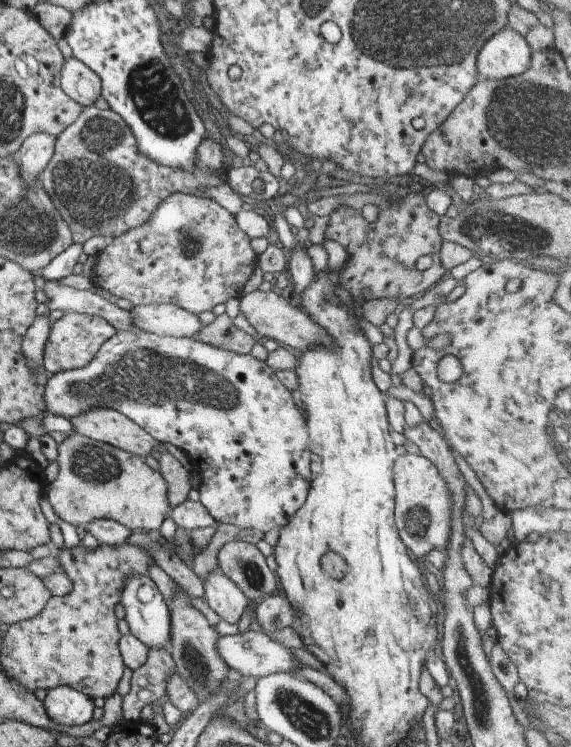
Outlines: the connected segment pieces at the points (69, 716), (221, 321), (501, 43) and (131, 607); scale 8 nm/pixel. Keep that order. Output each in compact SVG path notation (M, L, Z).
M67 685L49 689L42 705L46 715L58 725L81 726L91 720L92 699Z
M225 314L217 316L210 324L201 327L191 338L238 355L249 355L253 344L257 342L257 339L235 327Z
M505 26L478 50L478 76L490 81L516 77L529 68L530 54L527 41L511 27Z
M131 575L120 594L120 602L124 610L124 621L128 624L128 632L149 649L165 649L170 641L170 612L167 602L163 600L155 584L148 576Z

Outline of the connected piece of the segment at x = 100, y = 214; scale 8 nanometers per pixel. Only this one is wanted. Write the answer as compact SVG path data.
M92 105L83 107L80 116L55 138L51 159L39 174L38 180L50 203L69 228L73 243L82 246L88 239L95 236L101 236L105 242L111 242L117 235L140 227L149 220L156 206L173 193L195 195L202 199L209 198L205 195L205 188L225 182L226 167L221 148L222 142L214 142L211 138L204 136L197 145L195 164L190 171L166 167L154 163L137 150L133 133L117 113L113 113L110 109L99 110Z

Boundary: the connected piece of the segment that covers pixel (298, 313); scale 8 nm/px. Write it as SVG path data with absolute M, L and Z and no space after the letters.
M253 291L238 297L238 312L255 330L259 341L272 339L274 342L287 346L296 353L304 351L315 345L323 345L332 349L332 341L326 336L325 331L312 321L300 308L296 308L287 302L287 298L268 291Z

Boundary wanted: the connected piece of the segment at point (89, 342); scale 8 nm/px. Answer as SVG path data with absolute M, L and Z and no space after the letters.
M70 311L53 322L43 350L43 370L48 375L85 366L100 347L116 330L101 317Z

